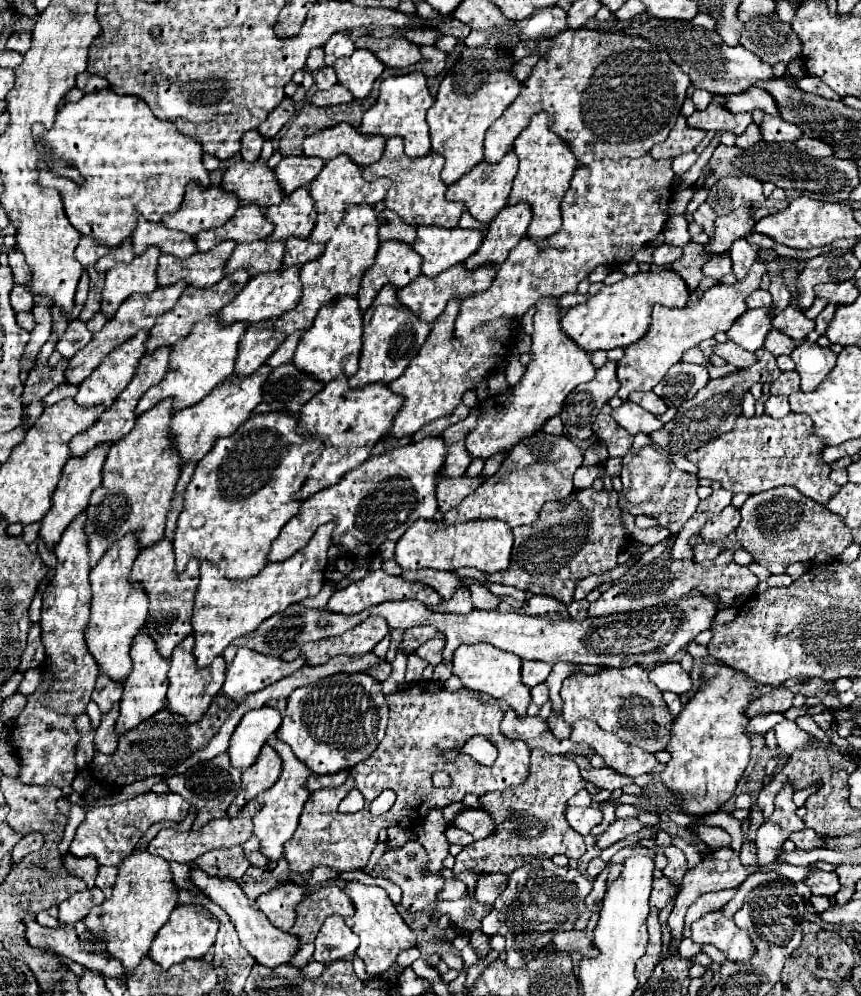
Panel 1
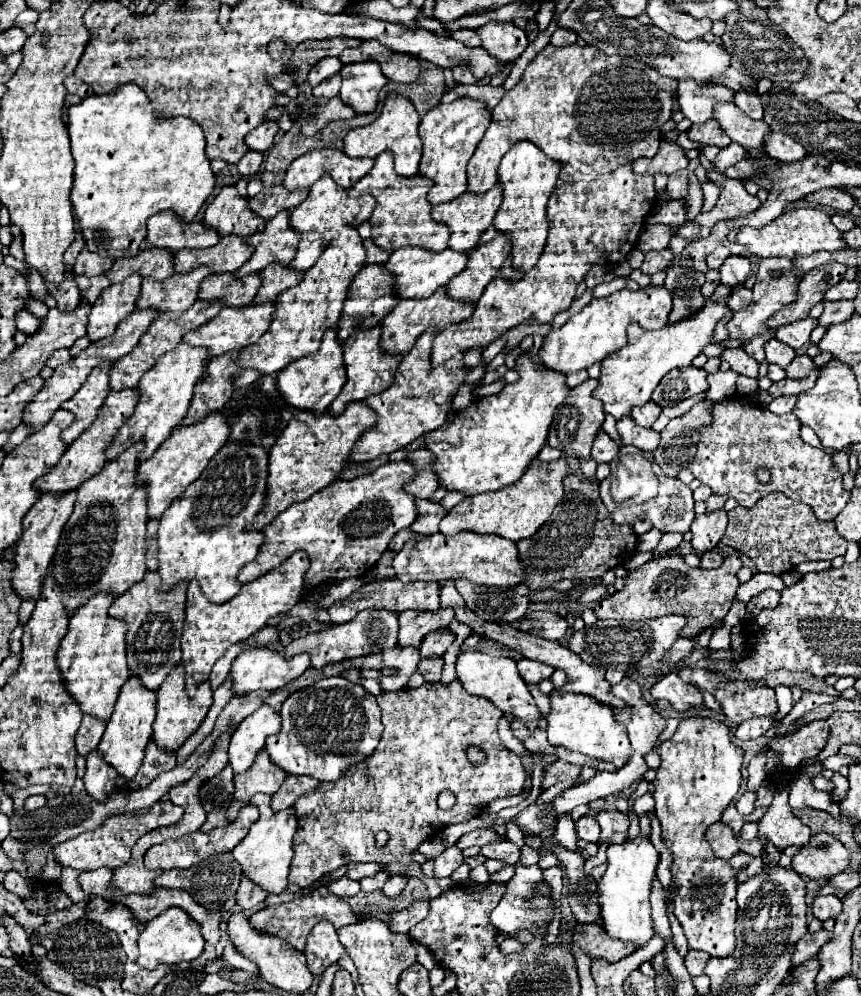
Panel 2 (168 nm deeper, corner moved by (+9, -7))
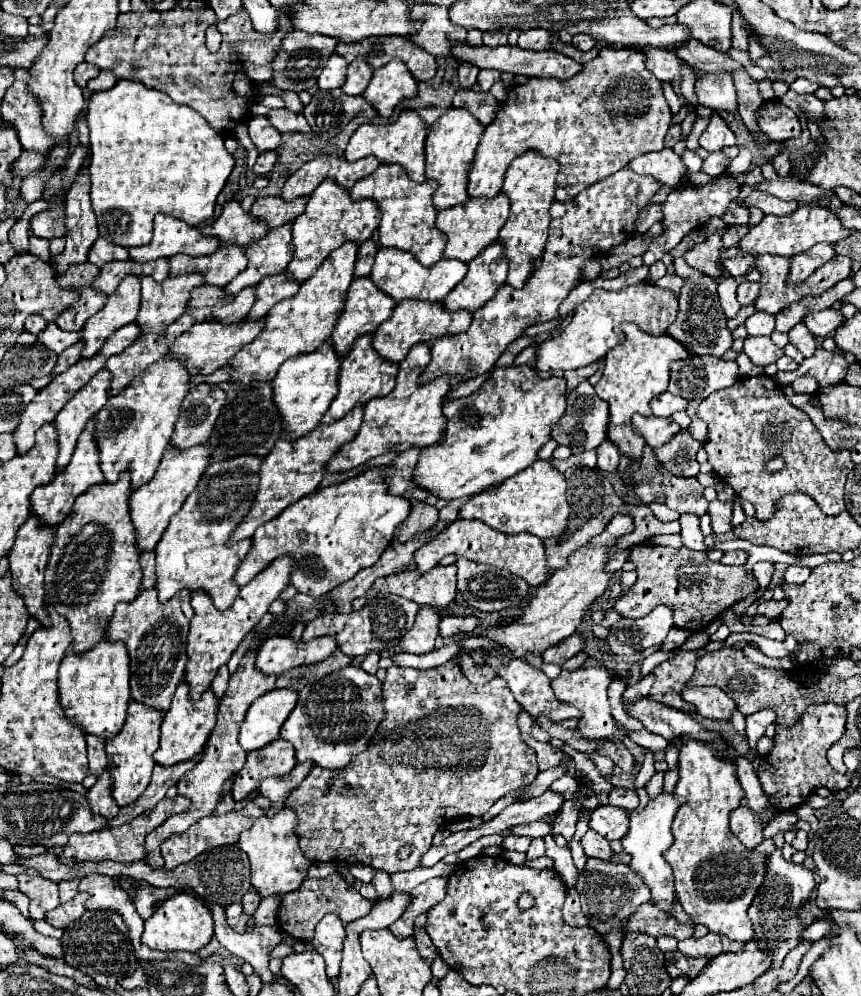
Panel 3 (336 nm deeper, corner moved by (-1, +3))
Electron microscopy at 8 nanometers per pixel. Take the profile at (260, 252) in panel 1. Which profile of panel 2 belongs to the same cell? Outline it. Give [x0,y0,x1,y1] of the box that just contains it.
[198,274,260,308]

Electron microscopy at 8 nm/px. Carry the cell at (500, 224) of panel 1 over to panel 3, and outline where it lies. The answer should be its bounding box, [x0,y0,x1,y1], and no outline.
[444,240,508,312]

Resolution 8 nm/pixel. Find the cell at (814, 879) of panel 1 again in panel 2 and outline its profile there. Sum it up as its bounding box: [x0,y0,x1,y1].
[812,896,842,922]

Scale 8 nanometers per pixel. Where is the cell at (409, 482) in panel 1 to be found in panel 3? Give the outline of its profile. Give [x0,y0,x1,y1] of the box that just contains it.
[234,466,412,598]

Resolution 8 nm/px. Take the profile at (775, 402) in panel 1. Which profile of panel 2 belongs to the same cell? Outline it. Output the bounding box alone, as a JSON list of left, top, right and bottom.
[768,396,798,414]

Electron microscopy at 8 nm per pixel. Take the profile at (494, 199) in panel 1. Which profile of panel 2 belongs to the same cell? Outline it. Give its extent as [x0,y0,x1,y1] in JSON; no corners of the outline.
[432,184,502,254]

